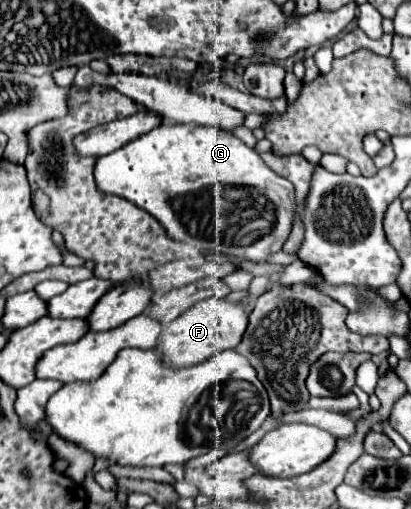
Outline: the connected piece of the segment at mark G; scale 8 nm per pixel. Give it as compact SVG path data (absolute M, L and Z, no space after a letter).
M165 122L137 140L131 140L127 146L97 158L95 184L103 194L121 196L147 210L163 224L171 238L187 244L197 242L205 250L215 250L239 260L269 260L283 248L295 218L295 194L291 182L267 168L253 148L243 144L231 132L215 126Z

